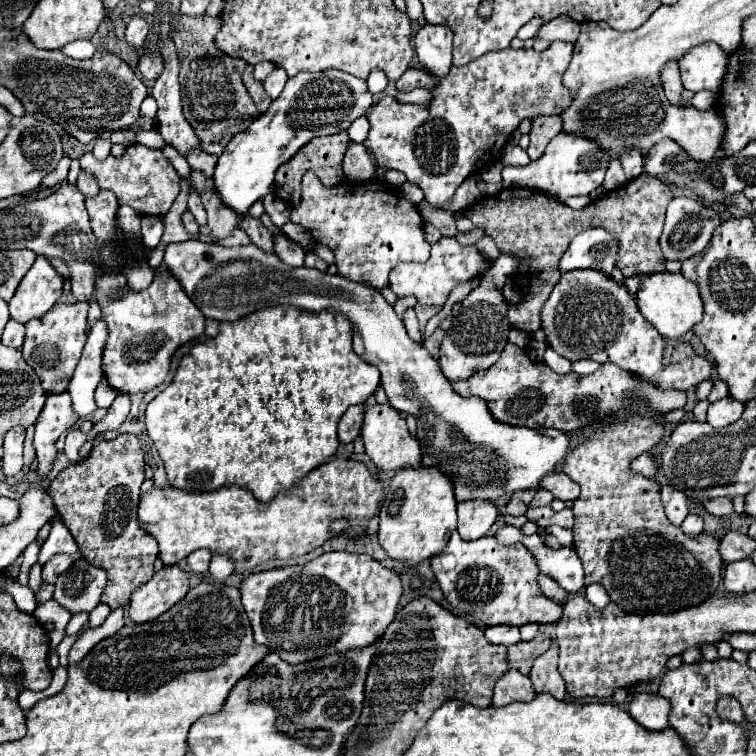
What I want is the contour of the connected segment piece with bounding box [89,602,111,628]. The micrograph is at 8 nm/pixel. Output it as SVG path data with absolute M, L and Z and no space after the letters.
M103 602L89 614L89 624L91 624L91 628L95 628L95 626L101 626L103 622L105 622L105 618L109 616L109 612L111 612L111 608L109 606L105 606Z

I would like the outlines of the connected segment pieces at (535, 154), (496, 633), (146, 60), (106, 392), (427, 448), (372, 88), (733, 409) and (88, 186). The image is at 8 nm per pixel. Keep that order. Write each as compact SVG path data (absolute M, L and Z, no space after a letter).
M545 116L545 118L531 118L531 144L527 148L527 154L531 160L537 160L551 138L555 138L561 132L561 118L559 116Z
M489 626L485 630L485 638L491 644L503 644L503 646L513 646L521 640L519 628L515 626Z
M143 54L139 58L139 64L137 64L137 70L141 72L141 76L145 80L157 80L161 76L161 70L163 70L163 58L159 54Z
M99 384L95 390L95 404L97 408L109 408L117 396L117 390L113 390L109 384Z
M185 240L185 242L173 242L167 244L163 262L171 276L179 280L185 294L193 300L193 304L203 312L207 318L215 318L219 322L223 320L239 320L247 314L269 308L269 306L297 306L305 312L321 312L325 308L333 308L335 312L345 314L351 320L355 342L353 350L359 358L373 364L381 372L381 384L385 376L385 394L389 398L389 404L395 410L411 412L417 416L417 438L423 452L423 466L425 468L437 468L441 470L455 488L457 502L465 500L499 500L505 496L511 496L519 490L529 490L533 486L541 484L541 478L547 474L553 474L559 464L565 460L565 454L569 452L569 436L555 428L517 428L517 426L505 426L503 422L497 422L493 414L489 414L489 406L481 402L481 398L461 398L451 382L443 376L439 364L431 358L431 354L417 342L413 342L407 336L407 330L403 322L397 318L395 310L387 300L373 288L365 284L351 282L341 276L331 276L327 272L319 272L313 268L291 268L277 254L269 254L259 250L257 246L237 246L237 248L225 248L221 244L207 244L201 240Z
M377 70L371 72L369 78L367 78L369 92L371 92L371 94L381 94L381 92L387 88L387 82L389 82L389 80L387 80L387 76L385 76L381 70L379 70L379 72L377 72Z
M721 398L719 402L711 404L709 410L707 410L707 422L715 428L723 428L723 426L729 426L733 422L737 422L743 414L743 404L737 402L735 398Z
M81 172L81 174L79 174L77 188L81 190L81 194L83 194L85 198L95 198L95 196L99 194L99 186L97 186L97 182L93 180L93 176L85 178L85 172Z

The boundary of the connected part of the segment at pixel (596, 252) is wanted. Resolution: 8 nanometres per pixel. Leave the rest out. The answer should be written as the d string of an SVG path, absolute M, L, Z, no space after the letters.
M589 228L577 234L559 262L561 274L569 270L593 268L611 274L619 254L617 238L605 228Z

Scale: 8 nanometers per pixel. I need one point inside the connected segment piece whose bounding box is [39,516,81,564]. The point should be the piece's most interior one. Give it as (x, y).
(60, 541)

